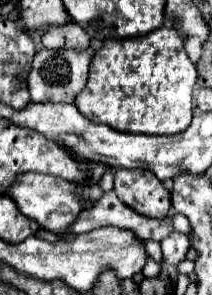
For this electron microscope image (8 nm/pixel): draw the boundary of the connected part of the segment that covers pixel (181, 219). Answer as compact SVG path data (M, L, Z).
M172 211L170 217L176 231L186 234L188 237L192 236L192 227L190 226L190 222L186 216Z

